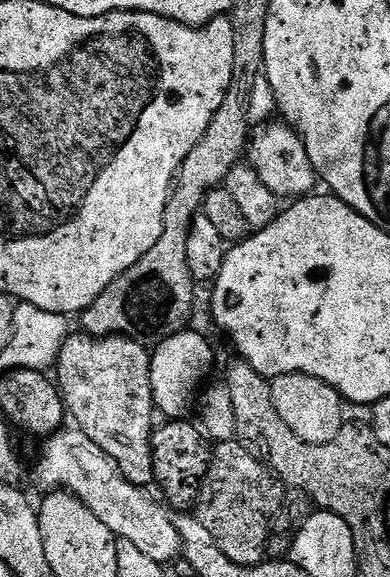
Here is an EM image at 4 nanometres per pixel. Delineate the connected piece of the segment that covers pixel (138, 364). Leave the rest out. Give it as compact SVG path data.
M84 332L70 333L55 363L55 385L61 392L61 401L72 425L86 434L109 458L117 461L128 482L147 484L153 482L153 443L155 411L149 379L150 351L144 350L142 343L135 338L124 336L94 336Z

